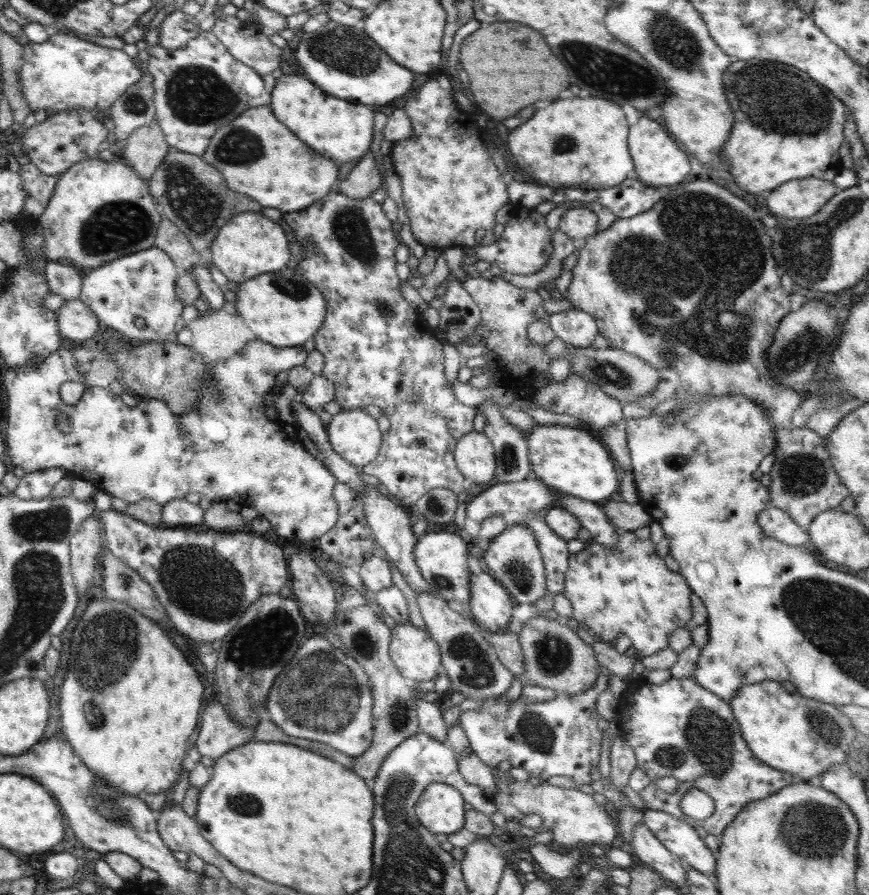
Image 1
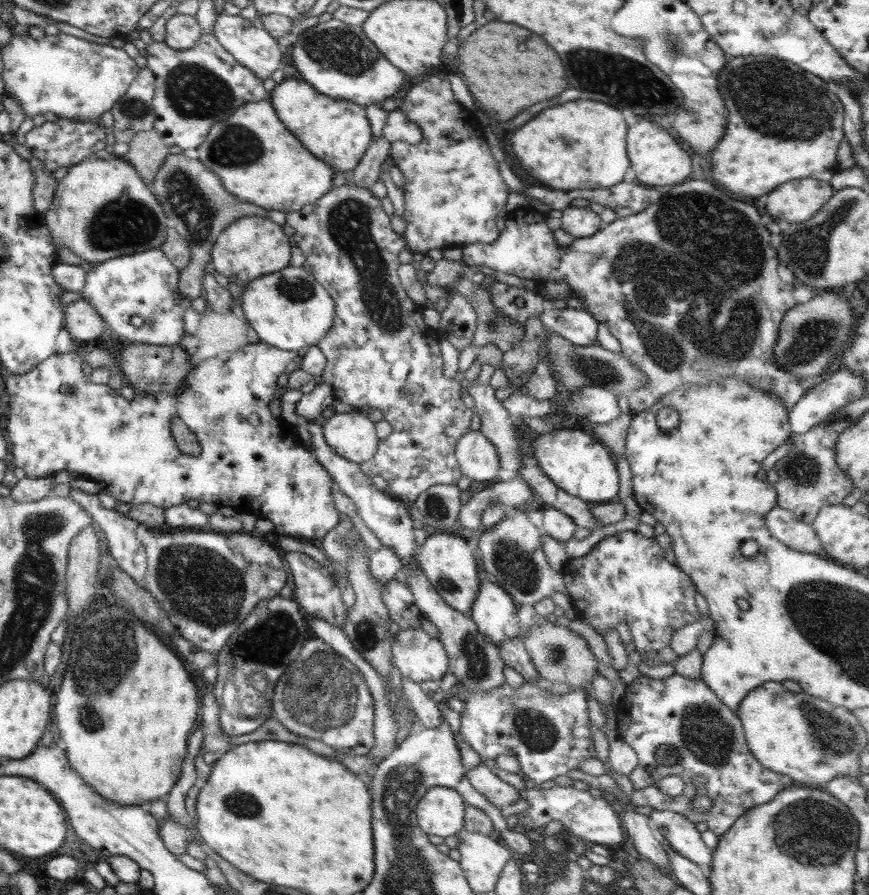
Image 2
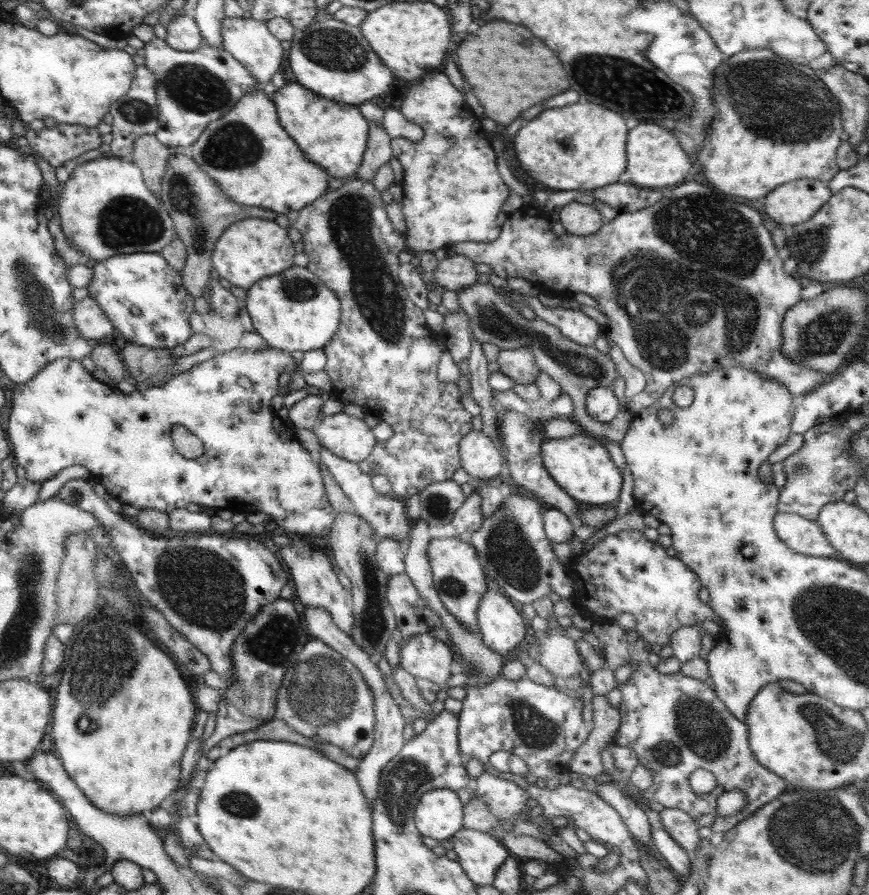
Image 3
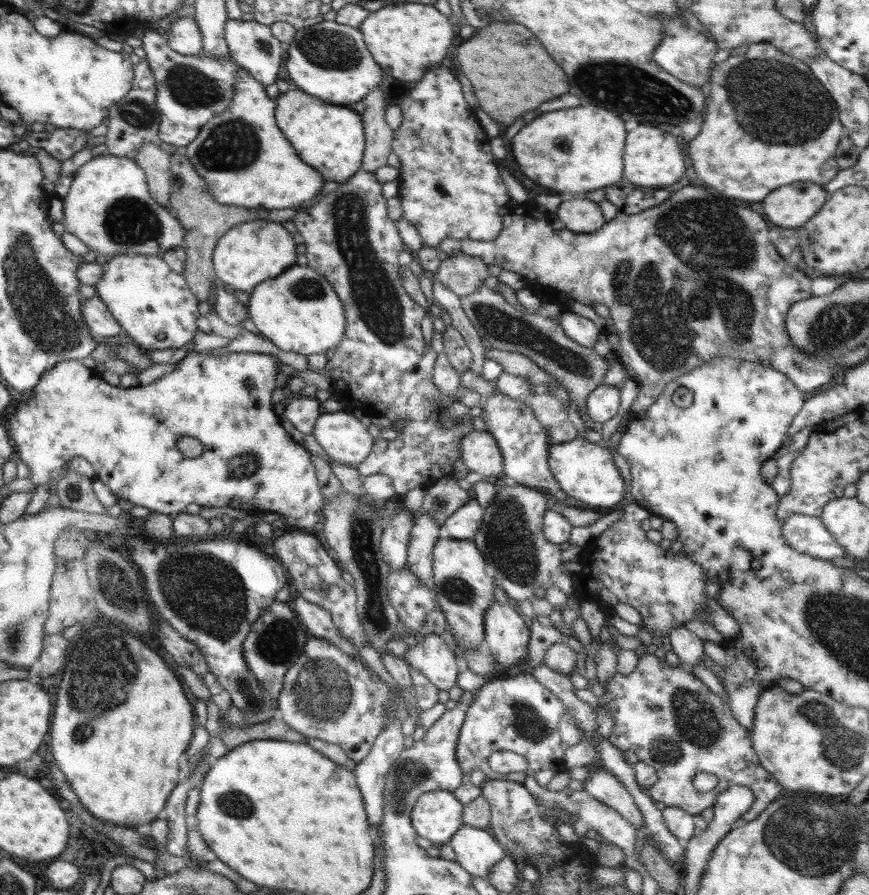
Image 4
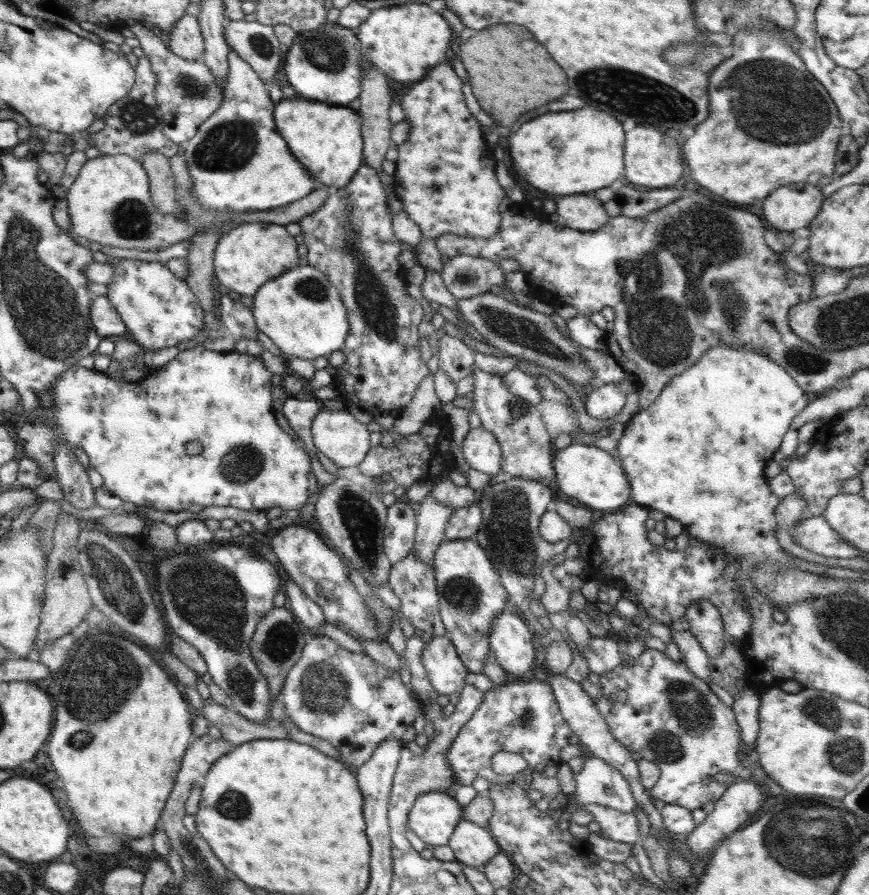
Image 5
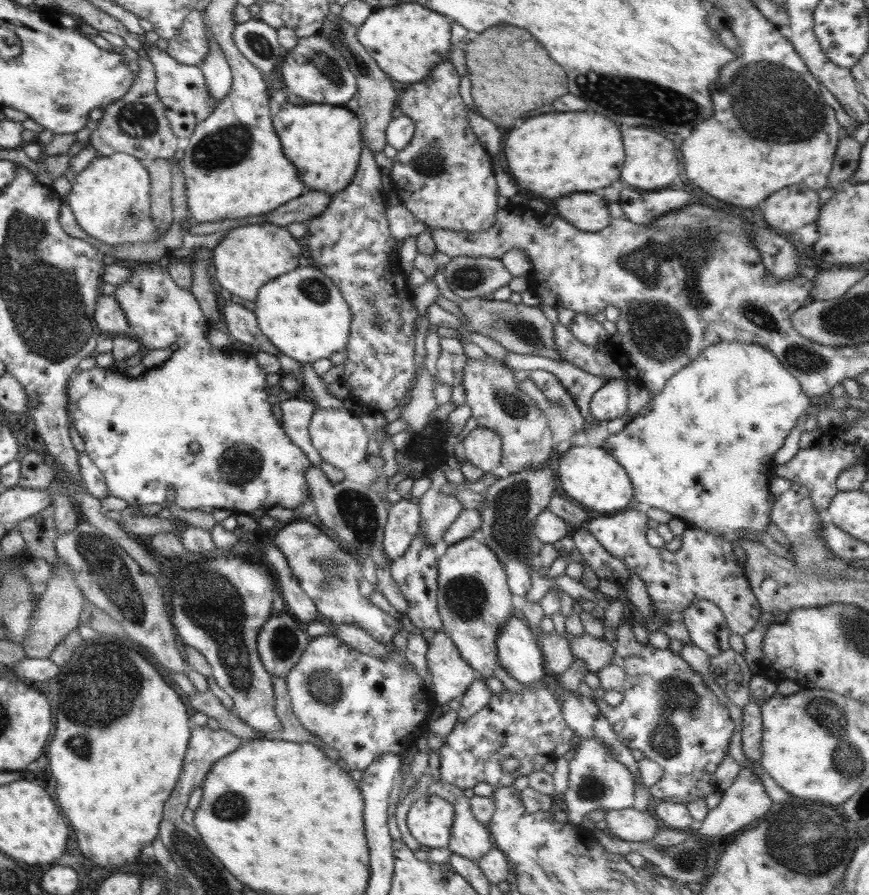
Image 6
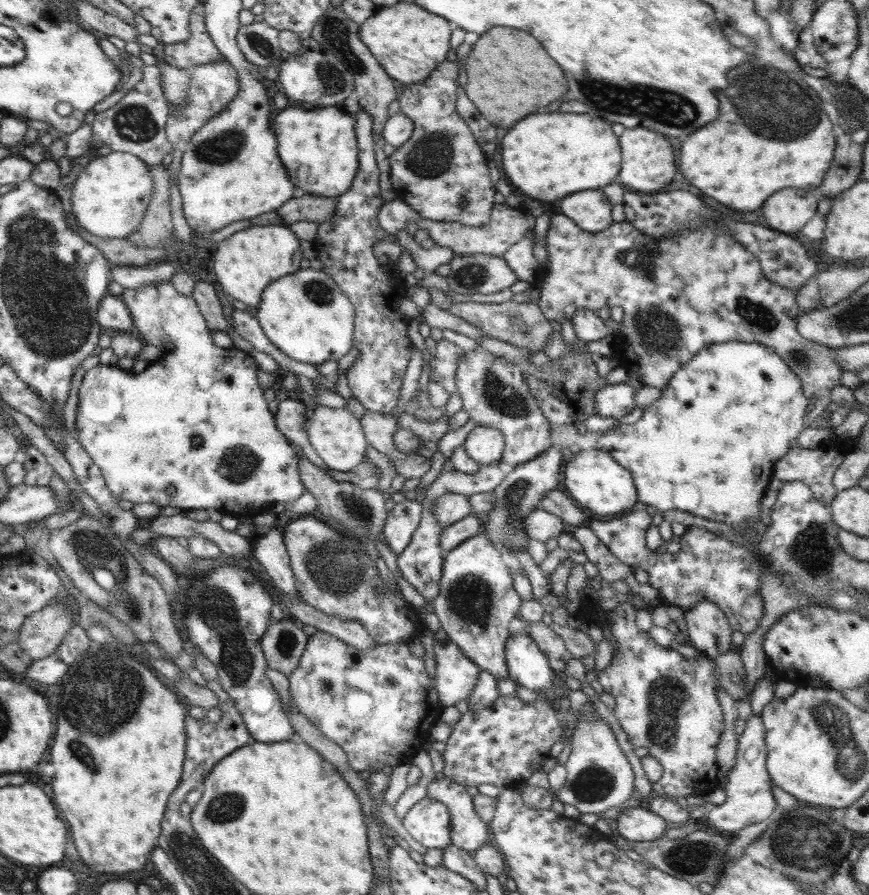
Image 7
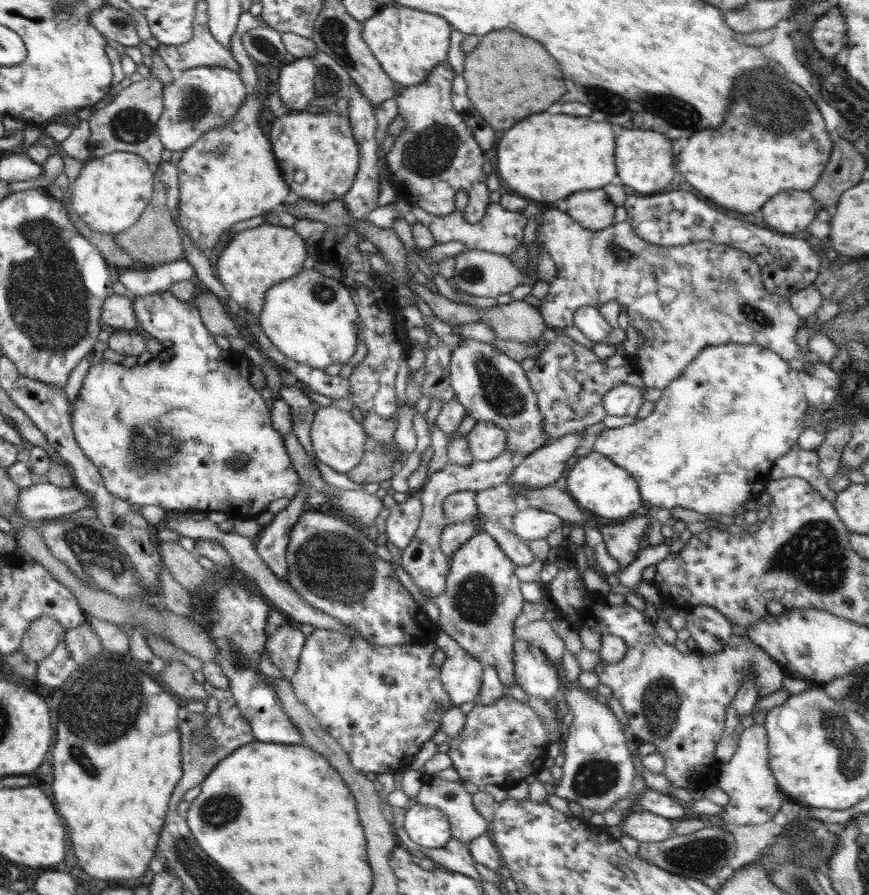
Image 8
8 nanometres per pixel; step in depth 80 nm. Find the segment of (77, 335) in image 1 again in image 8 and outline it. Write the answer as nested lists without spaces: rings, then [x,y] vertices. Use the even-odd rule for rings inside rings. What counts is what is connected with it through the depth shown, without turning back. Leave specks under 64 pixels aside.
[[[110,295],[103,304],[101,319],[104,324],[112,328],[123,328],[128,331],[138,331],[139,322],[137,321],[132,306],[131,295]]]

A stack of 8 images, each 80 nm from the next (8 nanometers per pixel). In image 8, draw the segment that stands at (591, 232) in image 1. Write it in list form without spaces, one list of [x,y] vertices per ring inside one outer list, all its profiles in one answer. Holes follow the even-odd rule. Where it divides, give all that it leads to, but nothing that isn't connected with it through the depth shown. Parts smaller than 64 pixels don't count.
[[[580,190],[580,194],[572,194],[568,200],[565,213],[569,214],[582,228],[590,231],[603,230],[615,224],[615,204],[609,194],[598,190]]]

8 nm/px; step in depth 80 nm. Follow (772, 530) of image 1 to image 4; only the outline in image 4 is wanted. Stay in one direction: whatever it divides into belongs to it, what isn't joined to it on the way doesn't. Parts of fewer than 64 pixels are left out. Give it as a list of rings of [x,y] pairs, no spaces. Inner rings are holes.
[[[790,515],[788,518],[781,520],[782,536],[796,552],[813,556],[826,561],[832,561],[839,556],[846,557],[844,548],[836,542],[832,533],[824,526],[824,523],[815,516]]]

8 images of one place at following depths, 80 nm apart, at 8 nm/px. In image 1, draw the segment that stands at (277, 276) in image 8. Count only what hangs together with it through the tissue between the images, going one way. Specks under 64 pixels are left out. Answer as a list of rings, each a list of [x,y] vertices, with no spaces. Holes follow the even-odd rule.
[[[262,212],[235,214],[234,218],[221,226],[211,242],[208,258],[228,280],[242,284],[259,274],[284,269],[289,262],[288,238],[280,224]]]

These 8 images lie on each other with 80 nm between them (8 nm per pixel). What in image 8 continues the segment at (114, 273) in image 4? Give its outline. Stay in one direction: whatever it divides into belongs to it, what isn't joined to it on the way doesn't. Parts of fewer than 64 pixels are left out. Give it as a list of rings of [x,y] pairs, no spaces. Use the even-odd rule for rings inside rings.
[[[169,290],[144,296],[131,295],[132,306],[139,330],[153,337],[158,342],[168,340],[170,345],[163,348],[158,357],[147,361],[144,365],[135,365],[125,367],[122,363],[102,360],[101,363],[90,365],[89,370],[83,380],[78,398],[74,401],[74,411],[71,414],[71,426],[78,448],[82,449],[84,456],[98,468],[98,472],[103,478],[104,486],[112,496],[120,498],[130,505],[158,506],[165,511],[218,511],[225,512],[230,519],[252,519],[256,518],[262,512],[268,510],[270,504],[278,499],[286,498],[290,502],[296,493],[300,491],[303,484],[294,470],[290,456],[284,446],[283,436],[272,428],[271,412],[264,403],[260,392],[257,391],[250,382],[251,367],[253,363],[241,352],[232,350],[223,350],[216,345],[214,337],[204,326],[202,317],[193,300],[179,301]]]

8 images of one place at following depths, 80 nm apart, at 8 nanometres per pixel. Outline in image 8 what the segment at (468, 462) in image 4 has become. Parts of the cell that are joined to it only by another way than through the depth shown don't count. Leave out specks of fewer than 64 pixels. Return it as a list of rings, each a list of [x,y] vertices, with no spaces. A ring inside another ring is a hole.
[[[477,421],[467,435],[473,460],[492,461],[507,450],[506,432],[486,422]]]

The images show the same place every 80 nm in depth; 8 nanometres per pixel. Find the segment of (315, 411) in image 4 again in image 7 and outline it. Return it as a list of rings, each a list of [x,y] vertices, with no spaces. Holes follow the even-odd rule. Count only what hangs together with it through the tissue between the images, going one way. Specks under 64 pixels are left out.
[[[281,397],[275,416],[275,426],[294,447],[300,447],[304,457],[329,475],[328,466],[318,457],[307,436],[307,406],[296,399]]]

